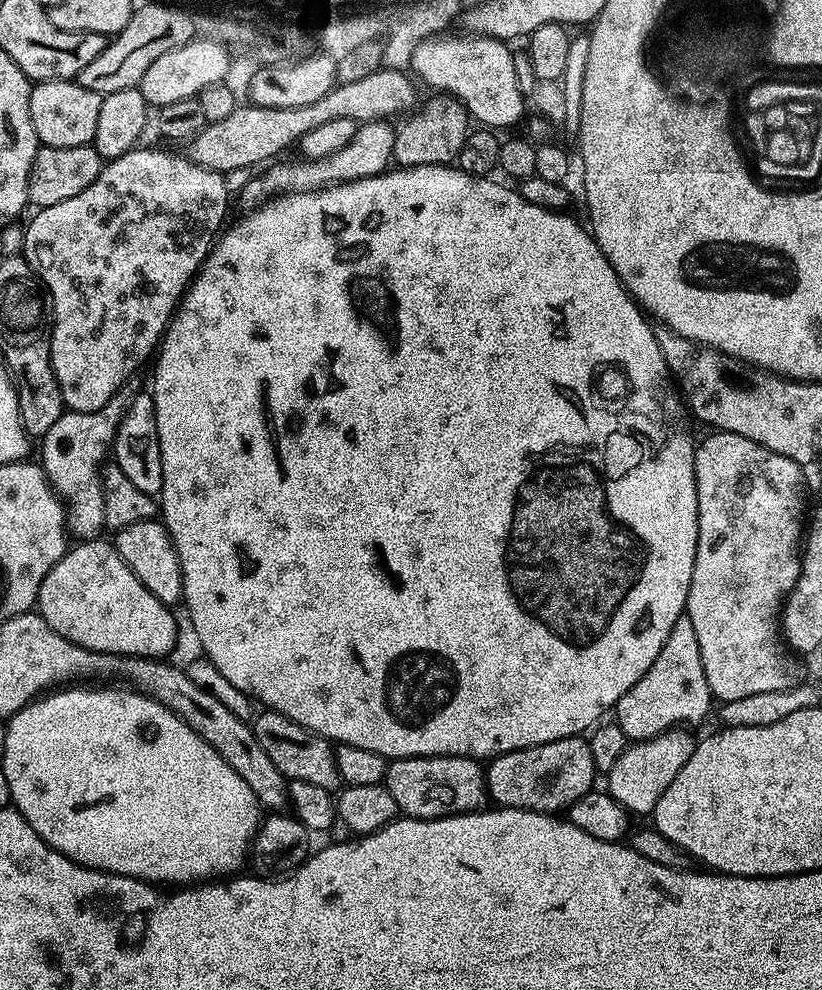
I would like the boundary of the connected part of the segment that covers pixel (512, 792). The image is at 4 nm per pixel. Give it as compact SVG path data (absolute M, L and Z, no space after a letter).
M583 735L558 738L554 742L494 756L489 764L492 764L486 768L489 797L501 808L521 808L527 812L563 813L571 804L578 802L582 794L593 791L595 784L592 783L598 779L594 757L590 754L590 746Z

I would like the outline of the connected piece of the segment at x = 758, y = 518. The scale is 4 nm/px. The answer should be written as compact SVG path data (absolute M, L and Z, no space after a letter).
M713 431L712 436L708 436L703 441L699 441L696 449L696 457L694 458L694 474L696 475L696 493L698 494L698 546L696 547L696 557L694 558L694 574L690 582L690 594L688 595L688 607L686 614L690 618L690 622L694 622L694 631L698 633L698 650L702 650L702 670L706 674L706 682L710 682L710 690L713 697L717 701L727 702L734 698L750 698L750 694L766 694L774 690L786 690L787 688L795 688L801 683L800 668L796 665L797 657L786 647L785 641L782 639L782 609L784 601L792 592L793 586L800 573L800 558L802 555L802 525L806 520L806 508L804 512L804 472L805 469L801 465L795 464L790 458L782 458L778 454L774 454L774 450L766 450L766 446L758 446L758 442L750 442L750 438L742 438L742 434L730 434L729 432Z

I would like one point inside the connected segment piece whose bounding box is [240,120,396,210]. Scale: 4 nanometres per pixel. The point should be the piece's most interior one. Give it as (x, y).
(369, 153)

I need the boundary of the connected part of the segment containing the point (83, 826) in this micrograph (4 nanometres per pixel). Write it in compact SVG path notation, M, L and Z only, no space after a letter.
M64 686L39 698L18 710L7 721L6 754L2 757L2 770L12 795L10 804L30 822L30 826L54 850L58 850L83 868L96 868L100 872L113 872L146 880L157 886L192 886L213 878L228 878L245 867L252 838L262 819L260 803L254 798L254 790L242 782L242 778L206 741L186 722L149 696L120 686Z

